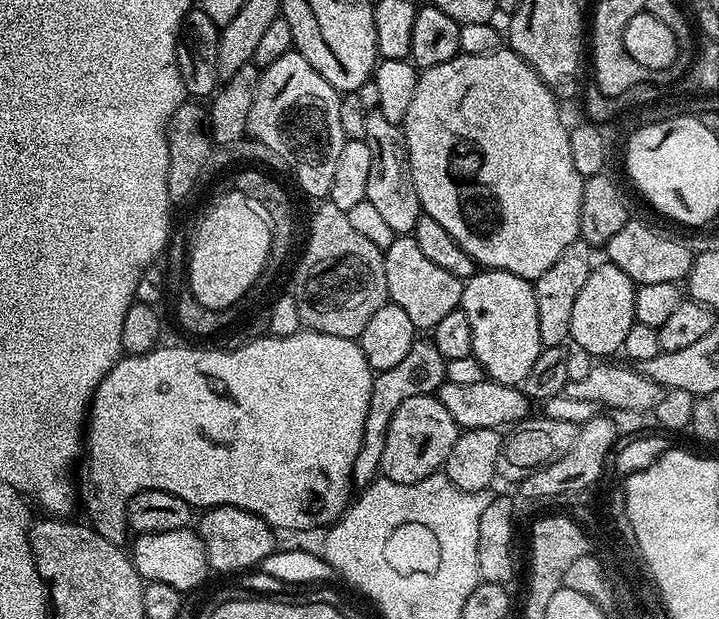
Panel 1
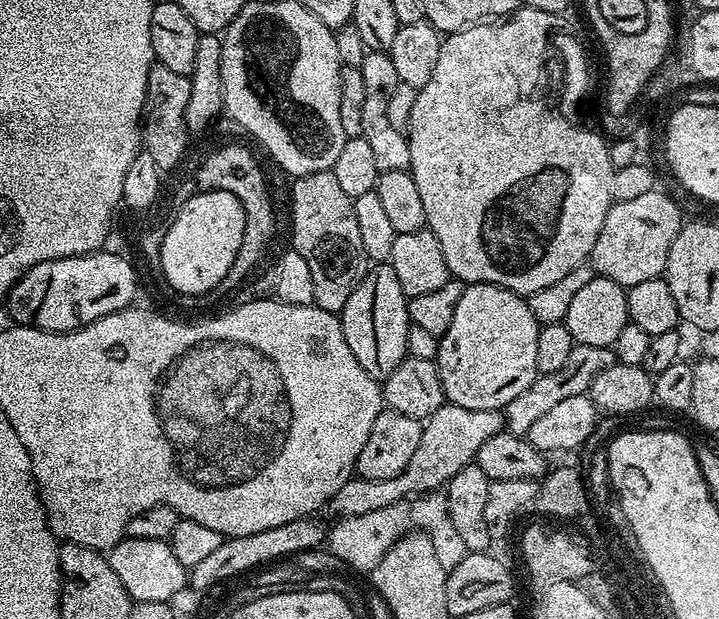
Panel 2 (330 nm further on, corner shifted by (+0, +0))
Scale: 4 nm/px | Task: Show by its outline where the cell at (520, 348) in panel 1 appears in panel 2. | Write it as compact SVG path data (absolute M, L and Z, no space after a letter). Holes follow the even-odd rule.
M468 284L454 310L450 330L439 337L435 362L445 401L466 406L466 410L502 410L514 402L514 398L518 398L518 394L522 394L522 390L526 390L538 375L536 354L540 326L534 314L530 314L528 301L521 293L511 292L497 284Z

